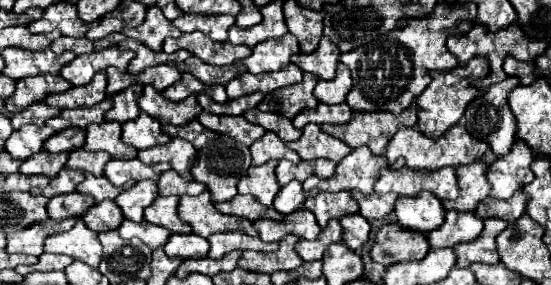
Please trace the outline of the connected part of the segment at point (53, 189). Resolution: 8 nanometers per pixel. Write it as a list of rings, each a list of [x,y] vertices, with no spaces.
[[[62,168],[60,174],[50,180],[48,188],[40,188],[40,194],[52,198],[52,196],[60,196],[60,194],[66,194],[66,192],[74,192],[76,184],[80,184],[82,180],[84,180],[84,172]]]

